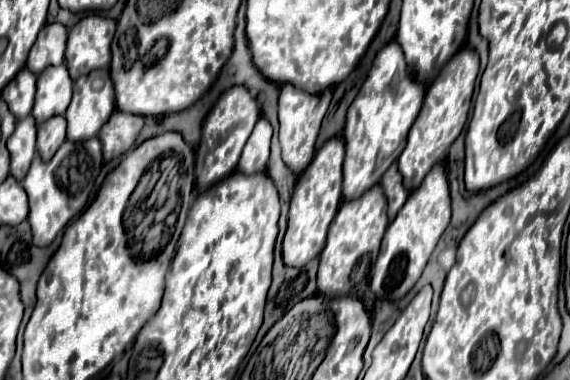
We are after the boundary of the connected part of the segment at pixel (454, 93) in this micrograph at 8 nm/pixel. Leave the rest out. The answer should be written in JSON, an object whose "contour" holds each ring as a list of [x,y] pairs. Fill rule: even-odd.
{"contour":[[[462,47],[462,51],[458,51],[454,59],[446,63],[446,67],[442,67],[442,75],[438,75],[438,79],[434,79],[434,83],[428,87],[422,111],[408,133],[406,149],[398,157],[398,169],[404,177],[404,187],[408,191],[416,189],[422,183],[424,175],[430,171],[434,163],[446,159],[448,147],[460,135],[466,123],[476,75],[478,75],[478,53],[472,47]]]}

